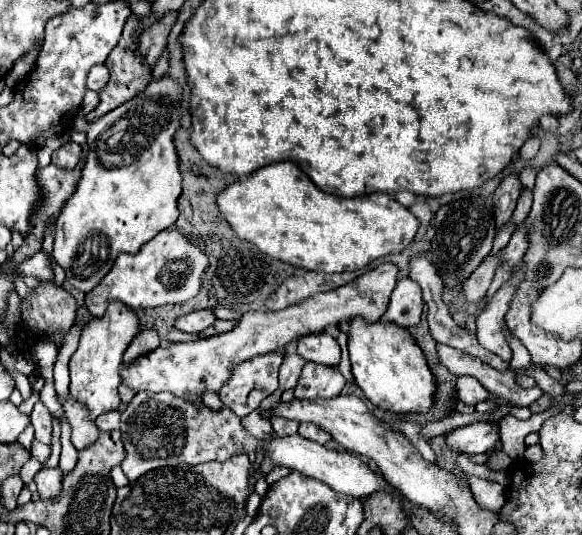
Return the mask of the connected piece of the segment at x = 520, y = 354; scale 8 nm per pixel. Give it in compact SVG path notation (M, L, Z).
M507 332L507 340L509 340L509 344L511 344L511 350L513 350L513 358L511 358L511 366L513 368L519 368L519 370L527 370L527 368L531 368L533 364L529 362L529 352Z

